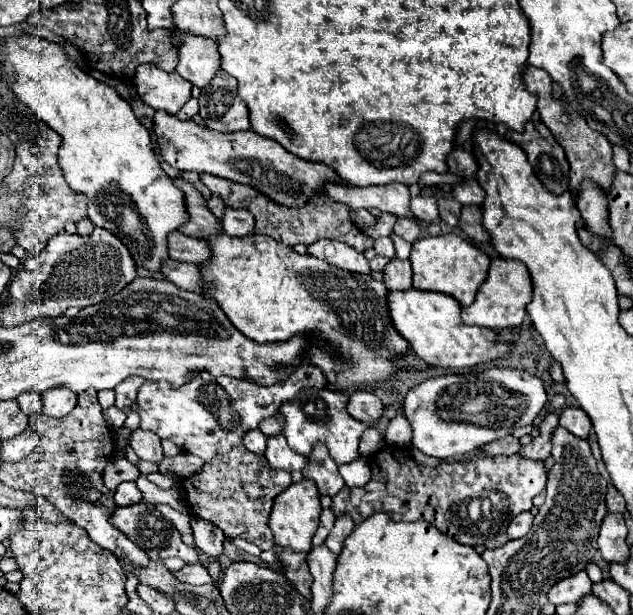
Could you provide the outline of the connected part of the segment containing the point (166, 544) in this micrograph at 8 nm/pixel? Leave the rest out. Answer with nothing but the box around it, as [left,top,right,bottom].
[113,502,221,586]

